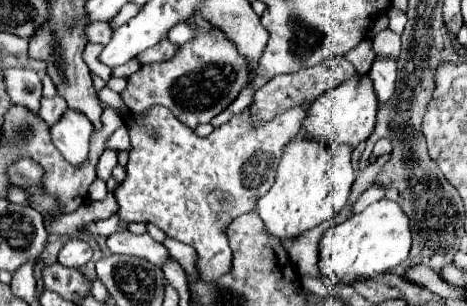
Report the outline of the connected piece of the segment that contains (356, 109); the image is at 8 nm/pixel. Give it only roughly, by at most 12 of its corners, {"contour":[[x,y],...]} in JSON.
{"contour":[[370,77],[328,89],[302,127],[326,147],[354,149],[372,135],[378,101]]}

